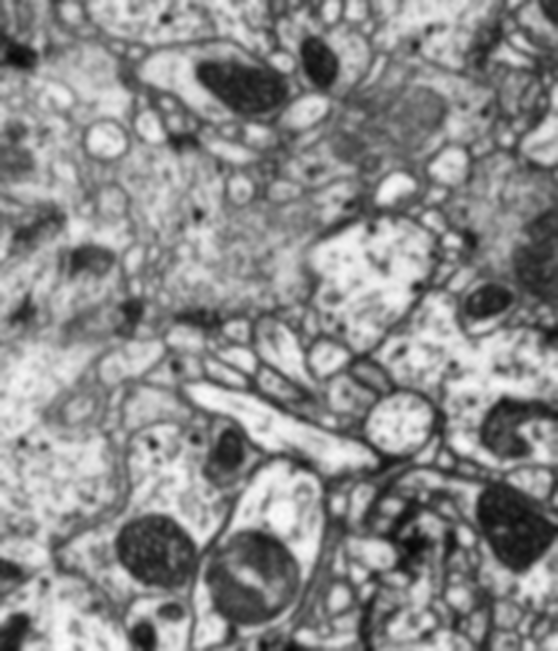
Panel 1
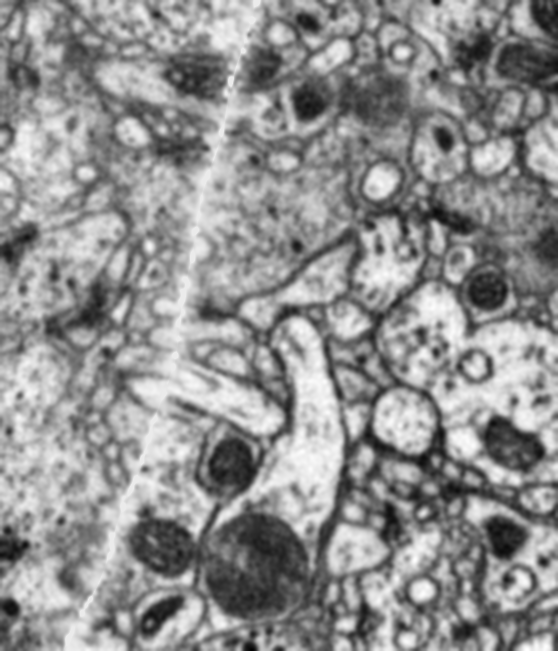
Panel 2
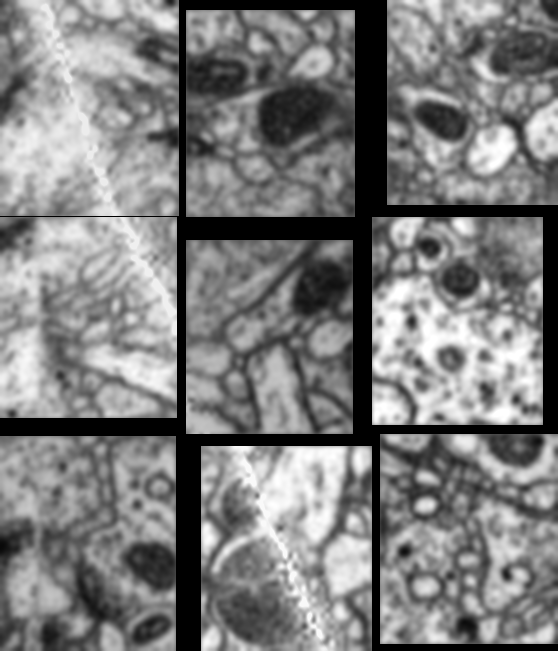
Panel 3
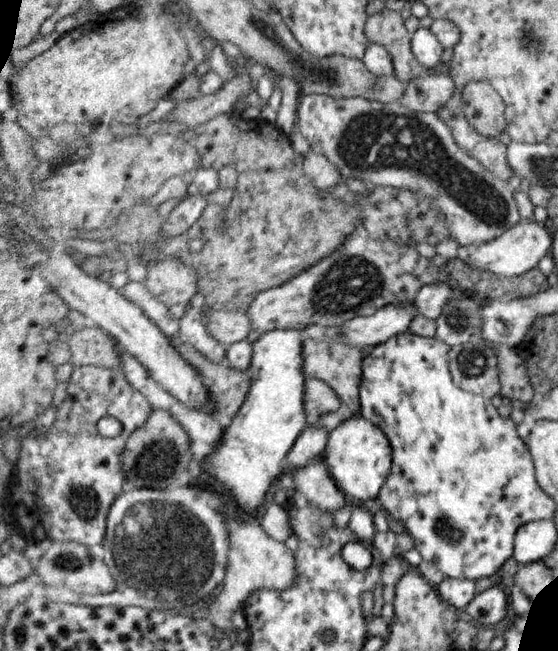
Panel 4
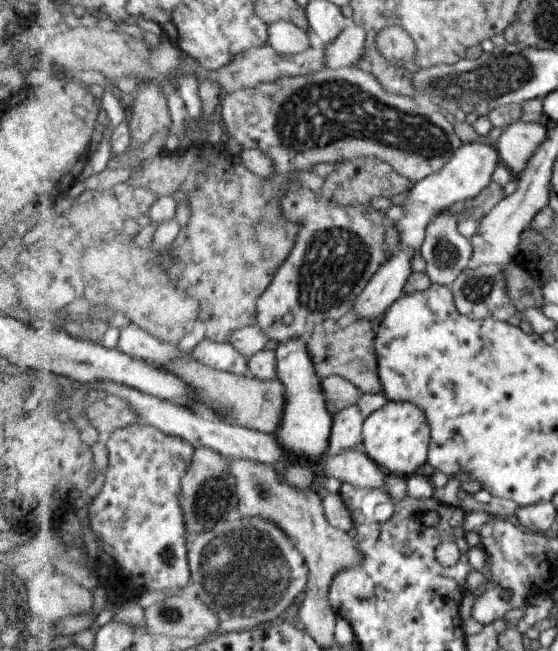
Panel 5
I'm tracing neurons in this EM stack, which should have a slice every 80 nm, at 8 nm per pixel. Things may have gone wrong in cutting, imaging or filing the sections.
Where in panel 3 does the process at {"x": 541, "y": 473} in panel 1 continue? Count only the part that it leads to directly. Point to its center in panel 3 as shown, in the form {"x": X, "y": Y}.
{"x": 546, "y": 497}

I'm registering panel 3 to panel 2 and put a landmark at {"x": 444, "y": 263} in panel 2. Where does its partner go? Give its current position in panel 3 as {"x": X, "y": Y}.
{"x": 422, "y": 256}

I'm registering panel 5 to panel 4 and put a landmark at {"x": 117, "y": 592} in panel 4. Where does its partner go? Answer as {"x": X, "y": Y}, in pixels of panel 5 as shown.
{"x": 218, "y": 626}

